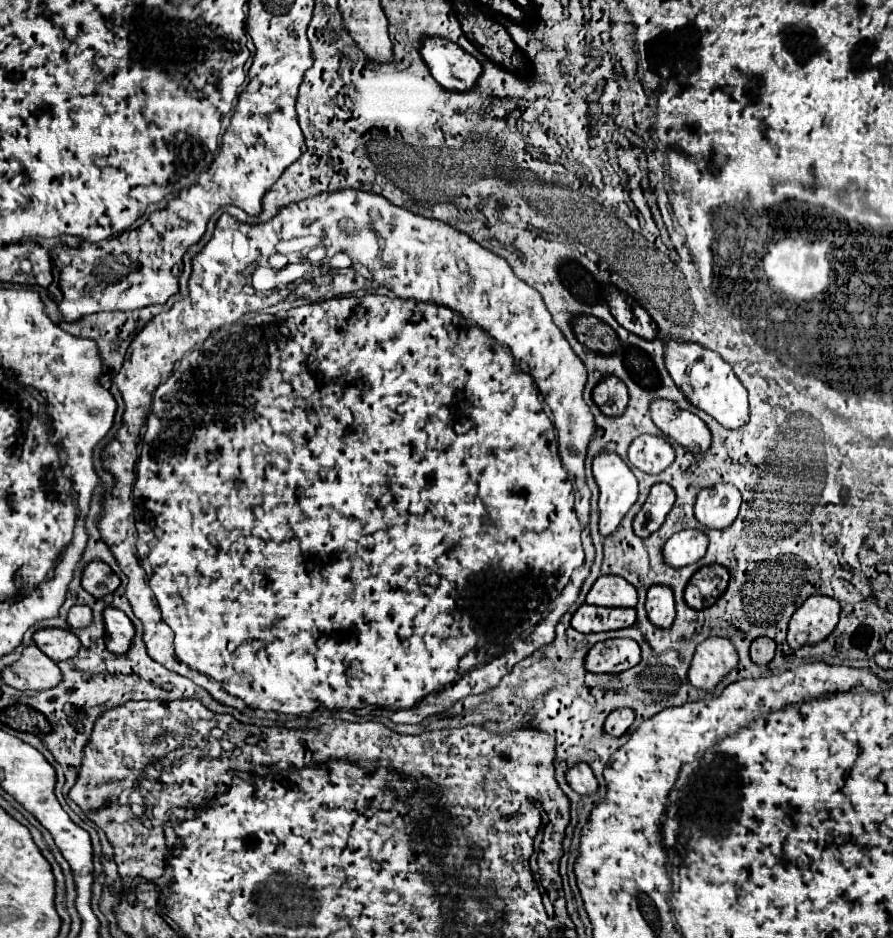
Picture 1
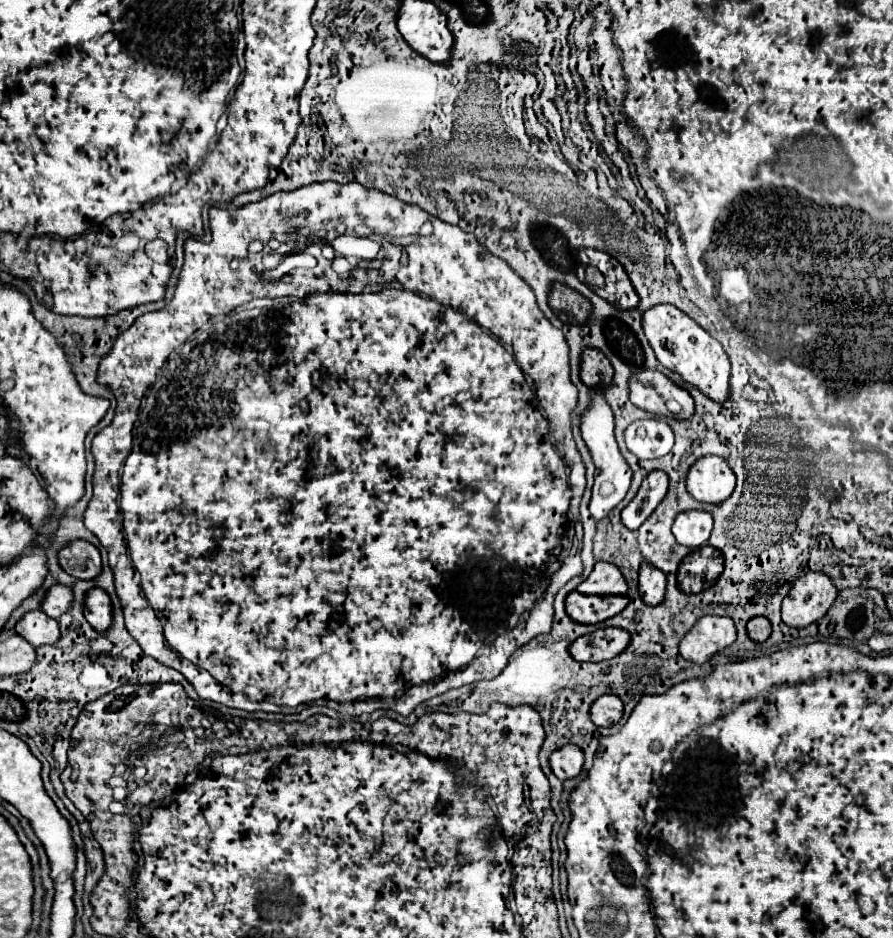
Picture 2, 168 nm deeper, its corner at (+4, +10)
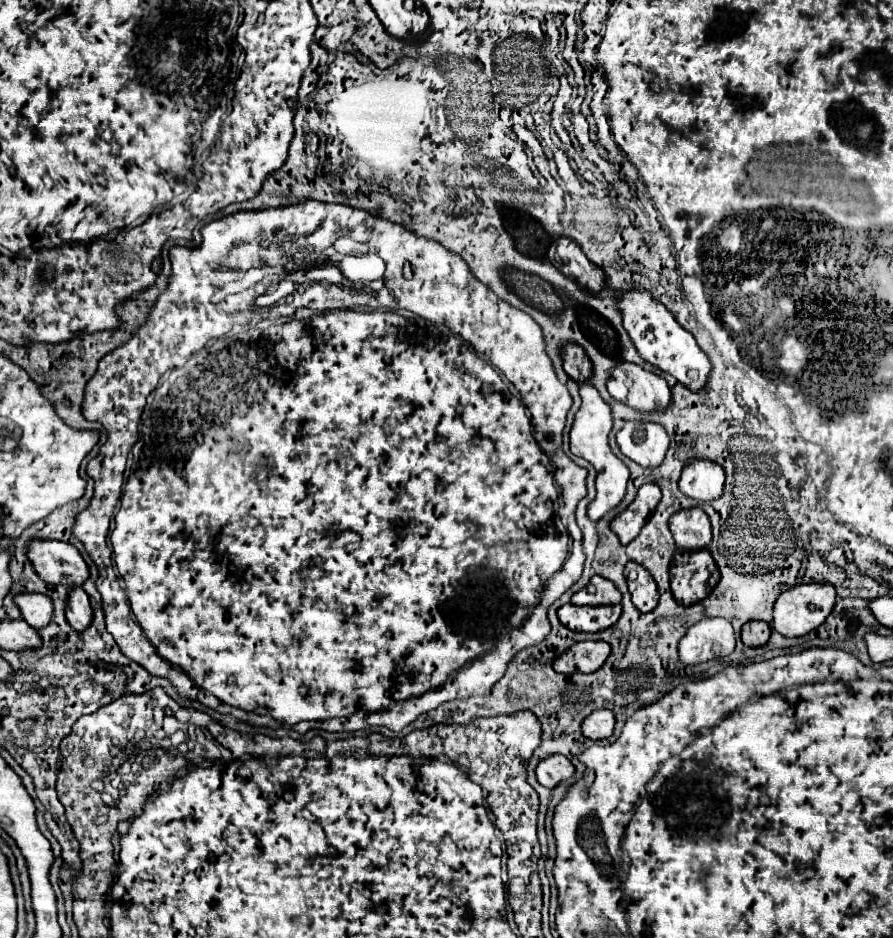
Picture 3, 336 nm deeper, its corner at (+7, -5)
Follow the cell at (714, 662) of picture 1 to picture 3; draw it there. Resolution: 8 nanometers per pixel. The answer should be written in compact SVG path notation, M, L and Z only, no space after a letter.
M704 618L688 628L678 644L680 662L684 666L700 664L710 658L728 656L734 650L736 638L732 624L724 618Z

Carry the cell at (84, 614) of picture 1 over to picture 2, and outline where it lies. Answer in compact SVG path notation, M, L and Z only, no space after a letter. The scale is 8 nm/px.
M53 585L43 601L43 611L53 617L59 619L63 613L69 611L69 605L73 603L73 591L65 585Z

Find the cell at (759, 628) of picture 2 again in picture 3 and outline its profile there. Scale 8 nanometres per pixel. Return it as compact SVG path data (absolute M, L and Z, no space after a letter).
M756 620L746 622L742 626L742 642L746 646L752 646L752 648L764 646L768 642L768 638L770 638L770 632L772 630L770 630L768 622L756 622Z

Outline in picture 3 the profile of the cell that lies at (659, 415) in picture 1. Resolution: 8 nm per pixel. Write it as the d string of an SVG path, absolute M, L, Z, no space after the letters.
M620 362L610 372L606 388L612 398L634 410L652 412L670 406L670 388L666 380L654 372L646 372L638 364Z

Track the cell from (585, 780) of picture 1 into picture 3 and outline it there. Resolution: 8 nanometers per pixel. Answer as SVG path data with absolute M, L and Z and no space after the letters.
M554 754L554 756L548 756L546 760L540 760L536 766L536 778L546 788L554 788L556 784L572 776L574 776L574 766L570 760L566 760L566 756Z

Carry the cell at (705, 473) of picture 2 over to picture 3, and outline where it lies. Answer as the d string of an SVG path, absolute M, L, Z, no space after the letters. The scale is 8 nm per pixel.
M690 460L680 476L680 490L694 500L714 500L722 496L724 468L712 460Z

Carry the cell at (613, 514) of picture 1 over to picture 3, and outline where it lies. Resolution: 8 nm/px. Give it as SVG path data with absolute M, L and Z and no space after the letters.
M588 382L580 384L580 396L582 396L582 406L574 418L574 426L570 432L570 452L574 456L580 456L588 460L598 476L596 476L596 498L588 506L588 516L592 522L598 522L606 512L610 512L626 494L626 484L628 484L628 468L624 462L610 450L608 446L608 434L612 430L612 412L610 406L602 400L598 390L594 386L588 386Z

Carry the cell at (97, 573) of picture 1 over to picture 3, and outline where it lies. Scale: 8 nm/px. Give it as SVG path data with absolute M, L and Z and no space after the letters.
M36 538L28 542L26 556L36 574L48 584L66 584L66 588L72 588L82 586L88 578L86 562L68 542Z

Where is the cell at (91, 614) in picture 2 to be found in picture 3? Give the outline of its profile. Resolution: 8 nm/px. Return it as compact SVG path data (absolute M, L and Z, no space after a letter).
M72 588L68 592L68 604L66 604L66 620L72 628L82 632L92 622L92 608L88 594L82 588Z

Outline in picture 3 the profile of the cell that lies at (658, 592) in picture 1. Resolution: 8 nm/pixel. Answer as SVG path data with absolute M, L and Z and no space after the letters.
M634 560L626 564L626 572L628 572L628 588L632 594L634 606L640 612L652 612L658 604L658 588L654 578L646 568L642 568Z

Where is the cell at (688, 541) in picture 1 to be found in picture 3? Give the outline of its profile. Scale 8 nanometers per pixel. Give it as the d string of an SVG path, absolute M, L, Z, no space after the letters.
M684 508L670 518L670 532L680 550L702 550L710 544L710 520L702 508Z

